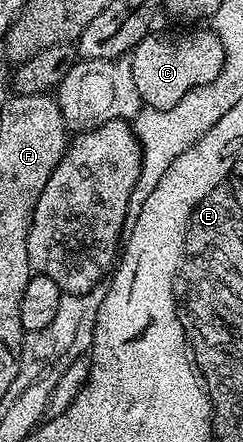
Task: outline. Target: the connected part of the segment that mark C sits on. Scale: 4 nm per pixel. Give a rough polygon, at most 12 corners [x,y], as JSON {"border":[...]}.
{"border":[[216,32],[150,33],[129,62],[142,104],[173,109],[225,64]]}

